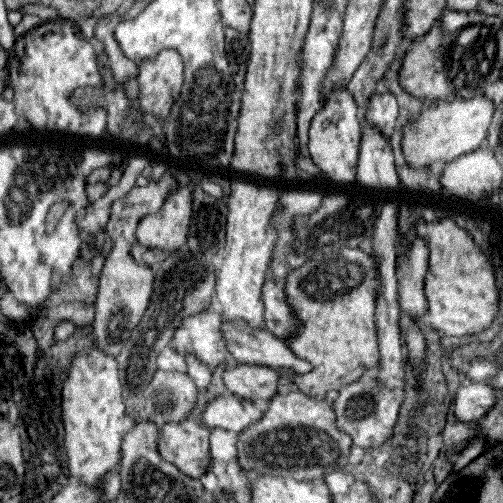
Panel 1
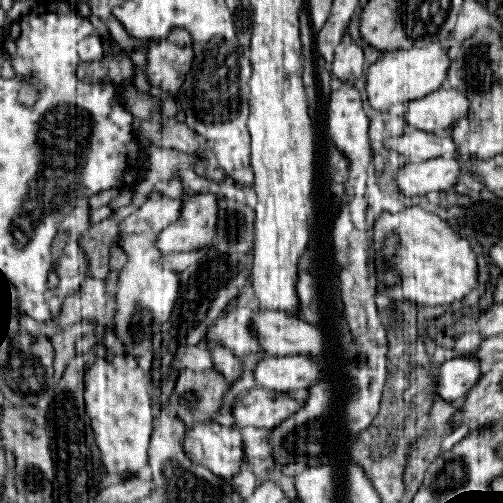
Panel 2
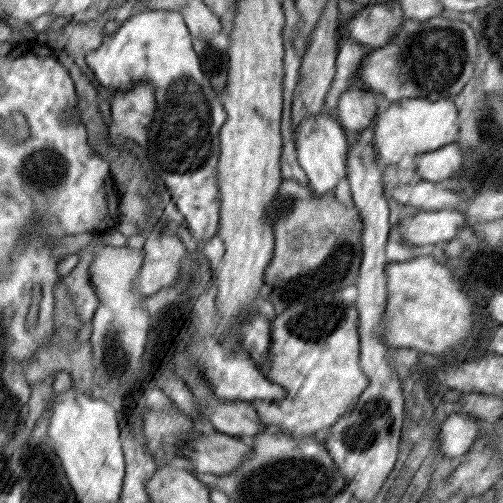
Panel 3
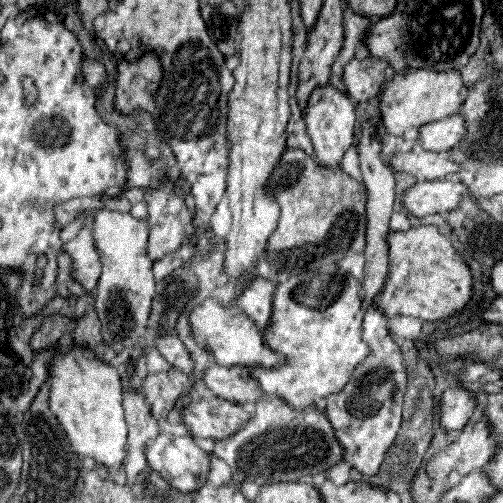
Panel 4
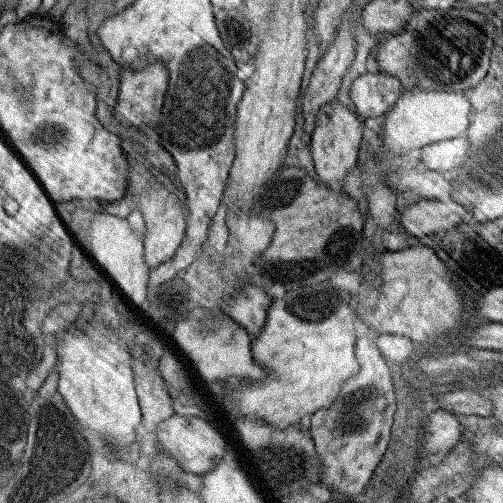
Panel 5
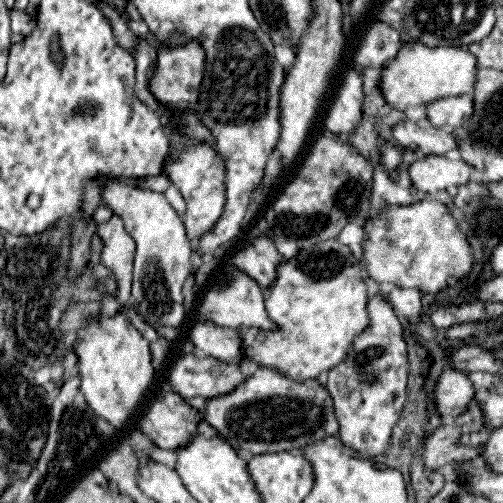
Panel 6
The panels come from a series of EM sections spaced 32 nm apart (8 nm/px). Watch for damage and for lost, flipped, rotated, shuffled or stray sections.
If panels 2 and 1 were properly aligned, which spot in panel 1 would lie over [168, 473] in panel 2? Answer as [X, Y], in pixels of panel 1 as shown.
[136, 471]

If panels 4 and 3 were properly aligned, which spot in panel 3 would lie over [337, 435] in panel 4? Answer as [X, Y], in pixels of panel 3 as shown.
[335, 466]

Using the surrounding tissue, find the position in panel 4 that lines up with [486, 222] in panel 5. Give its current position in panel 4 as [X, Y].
[483, 199]

